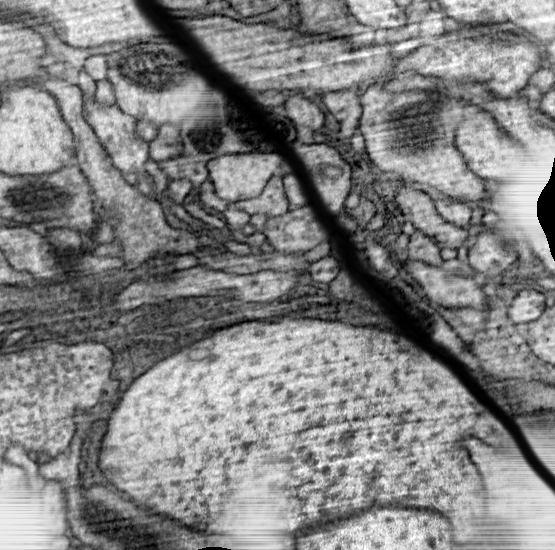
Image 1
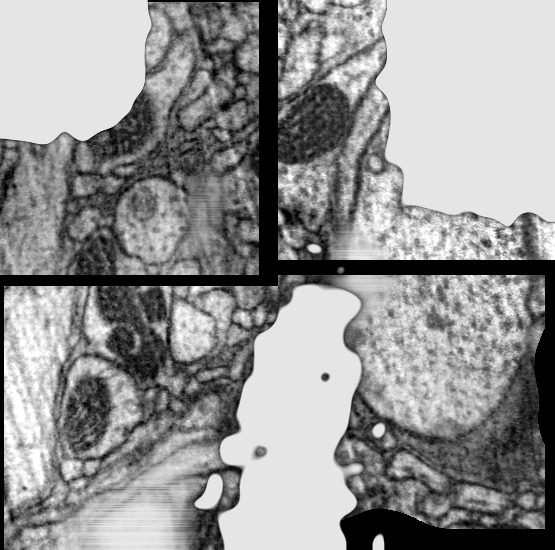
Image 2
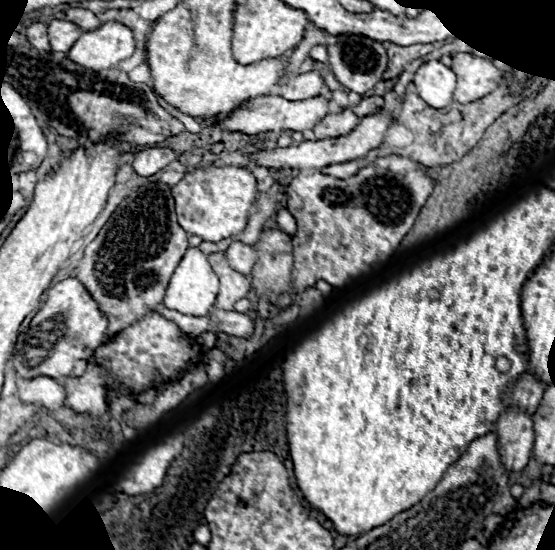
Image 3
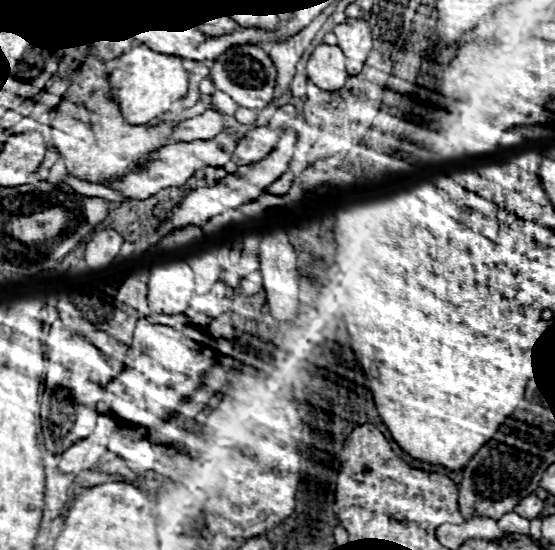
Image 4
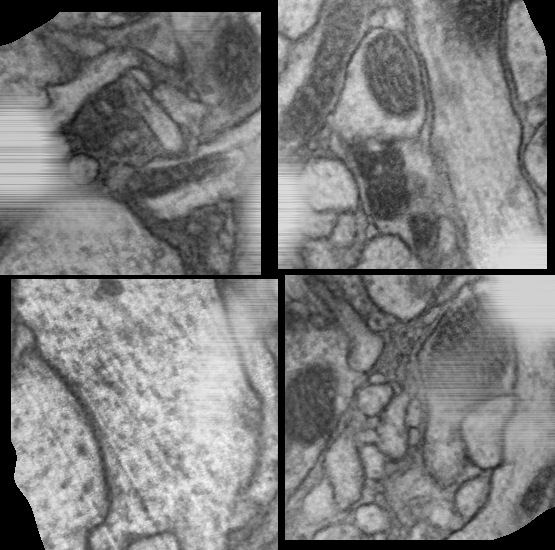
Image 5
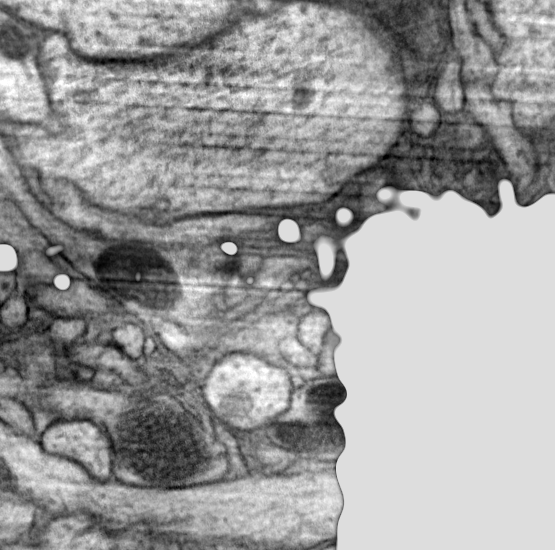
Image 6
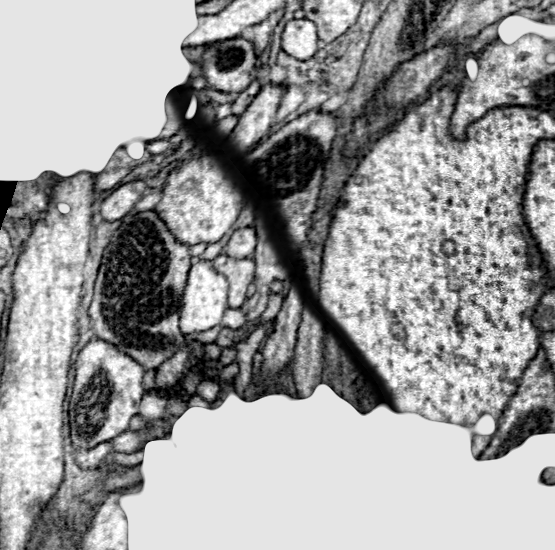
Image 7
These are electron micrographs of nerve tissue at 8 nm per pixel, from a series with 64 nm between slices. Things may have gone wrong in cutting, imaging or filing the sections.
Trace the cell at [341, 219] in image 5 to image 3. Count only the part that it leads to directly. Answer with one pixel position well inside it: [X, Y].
[241, 256]

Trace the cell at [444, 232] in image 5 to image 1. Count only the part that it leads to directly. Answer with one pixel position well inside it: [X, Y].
[300, 112]

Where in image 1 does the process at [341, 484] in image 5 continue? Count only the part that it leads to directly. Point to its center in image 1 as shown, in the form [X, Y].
[451, 291]

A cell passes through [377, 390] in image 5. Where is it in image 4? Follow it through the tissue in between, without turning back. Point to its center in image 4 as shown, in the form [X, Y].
[259, 142]

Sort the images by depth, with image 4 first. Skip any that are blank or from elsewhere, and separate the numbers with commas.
4, 3, 7, 1, 2, 6, 5

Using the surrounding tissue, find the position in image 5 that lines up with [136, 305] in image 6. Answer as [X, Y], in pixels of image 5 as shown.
[339, 398]

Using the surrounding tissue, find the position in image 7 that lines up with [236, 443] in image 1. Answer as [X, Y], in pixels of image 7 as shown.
[436, 351]

